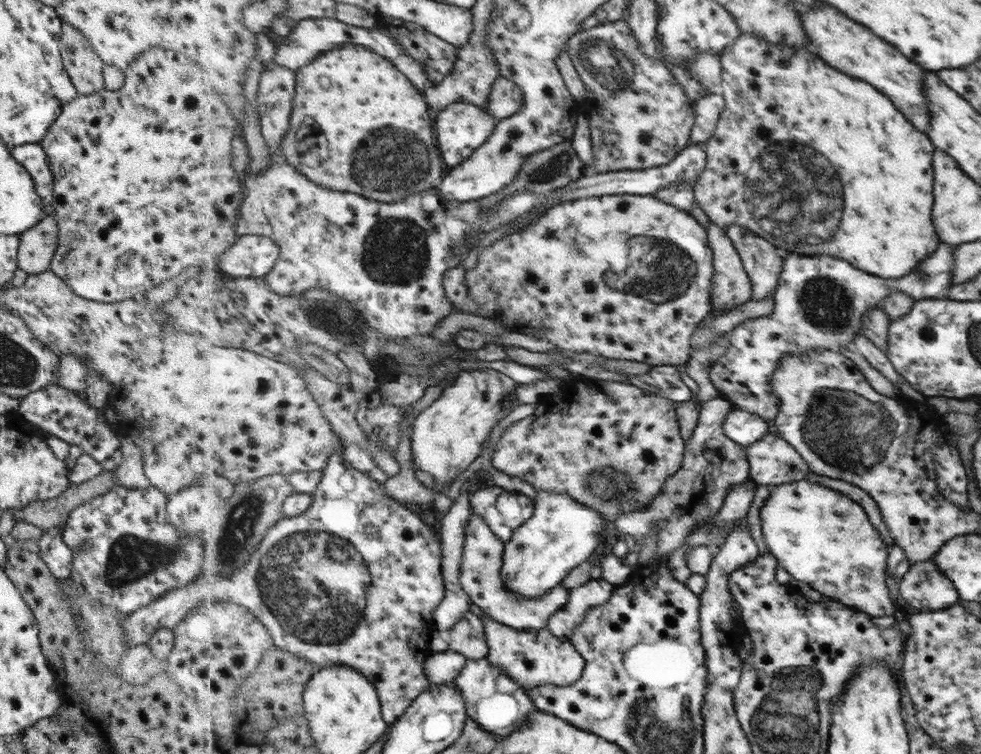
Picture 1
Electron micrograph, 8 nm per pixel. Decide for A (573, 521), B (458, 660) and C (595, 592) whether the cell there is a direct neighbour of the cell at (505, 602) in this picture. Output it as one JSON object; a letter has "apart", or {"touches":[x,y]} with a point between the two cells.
{"A":{"touches":[516,592]},"B":"apart","C":{"touches":[558,609]}}

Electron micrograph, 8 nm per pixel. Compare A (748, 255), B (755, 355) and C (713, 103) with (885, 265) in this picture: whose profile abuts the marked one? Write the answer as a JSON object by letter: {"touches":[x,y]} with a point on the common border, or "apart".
{"A":{"touches":[756,235]},"B":{"touches":[859,267]},"C":{"touches":[721,114]}}

